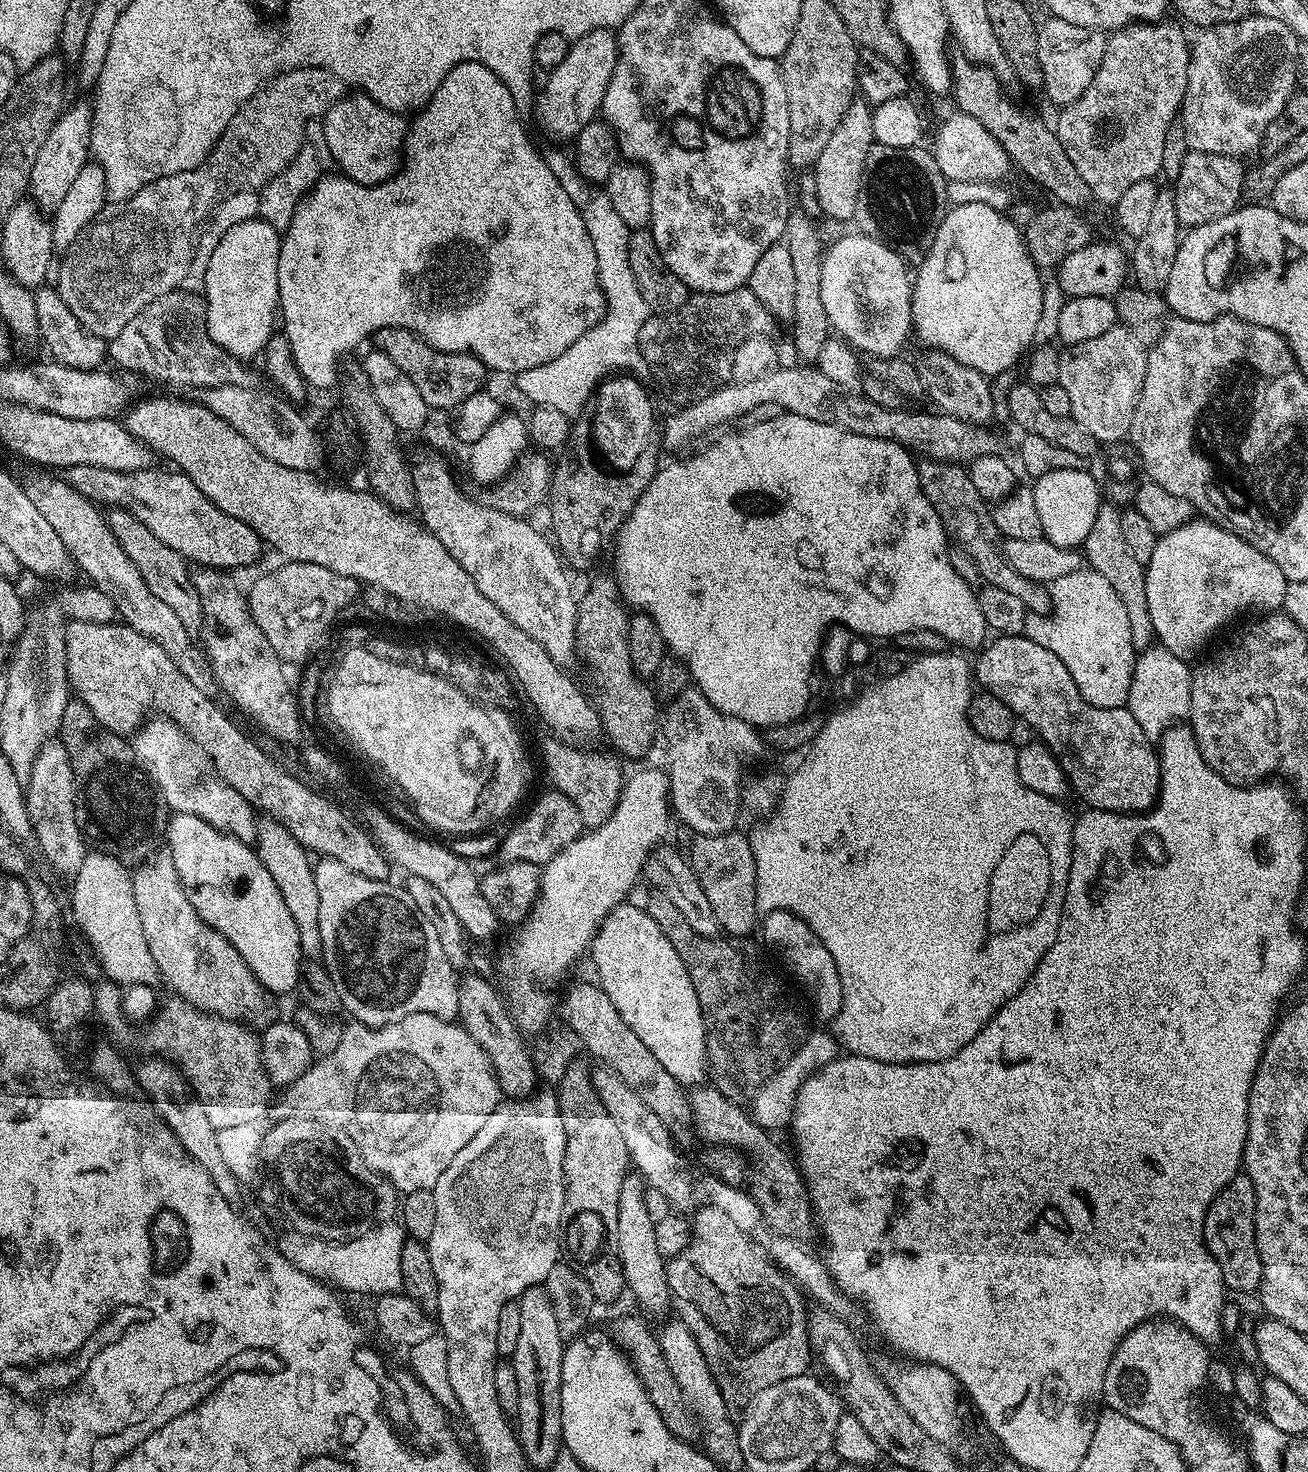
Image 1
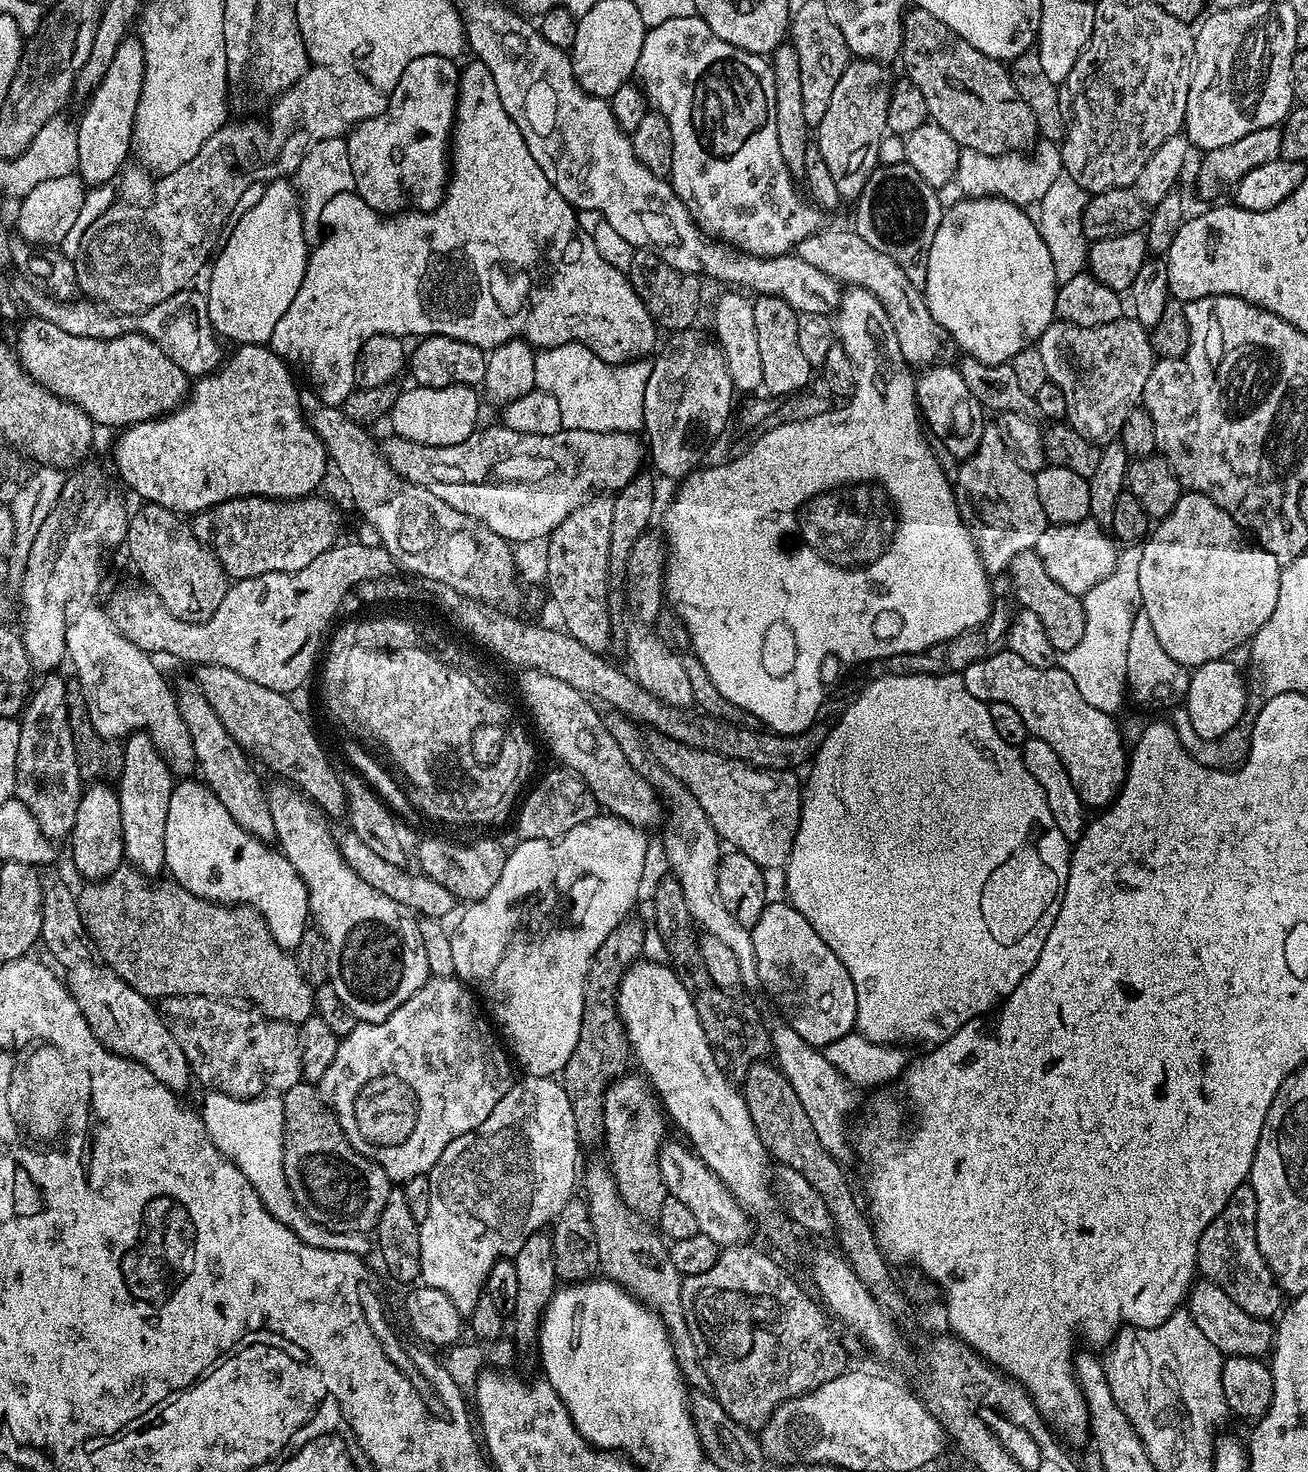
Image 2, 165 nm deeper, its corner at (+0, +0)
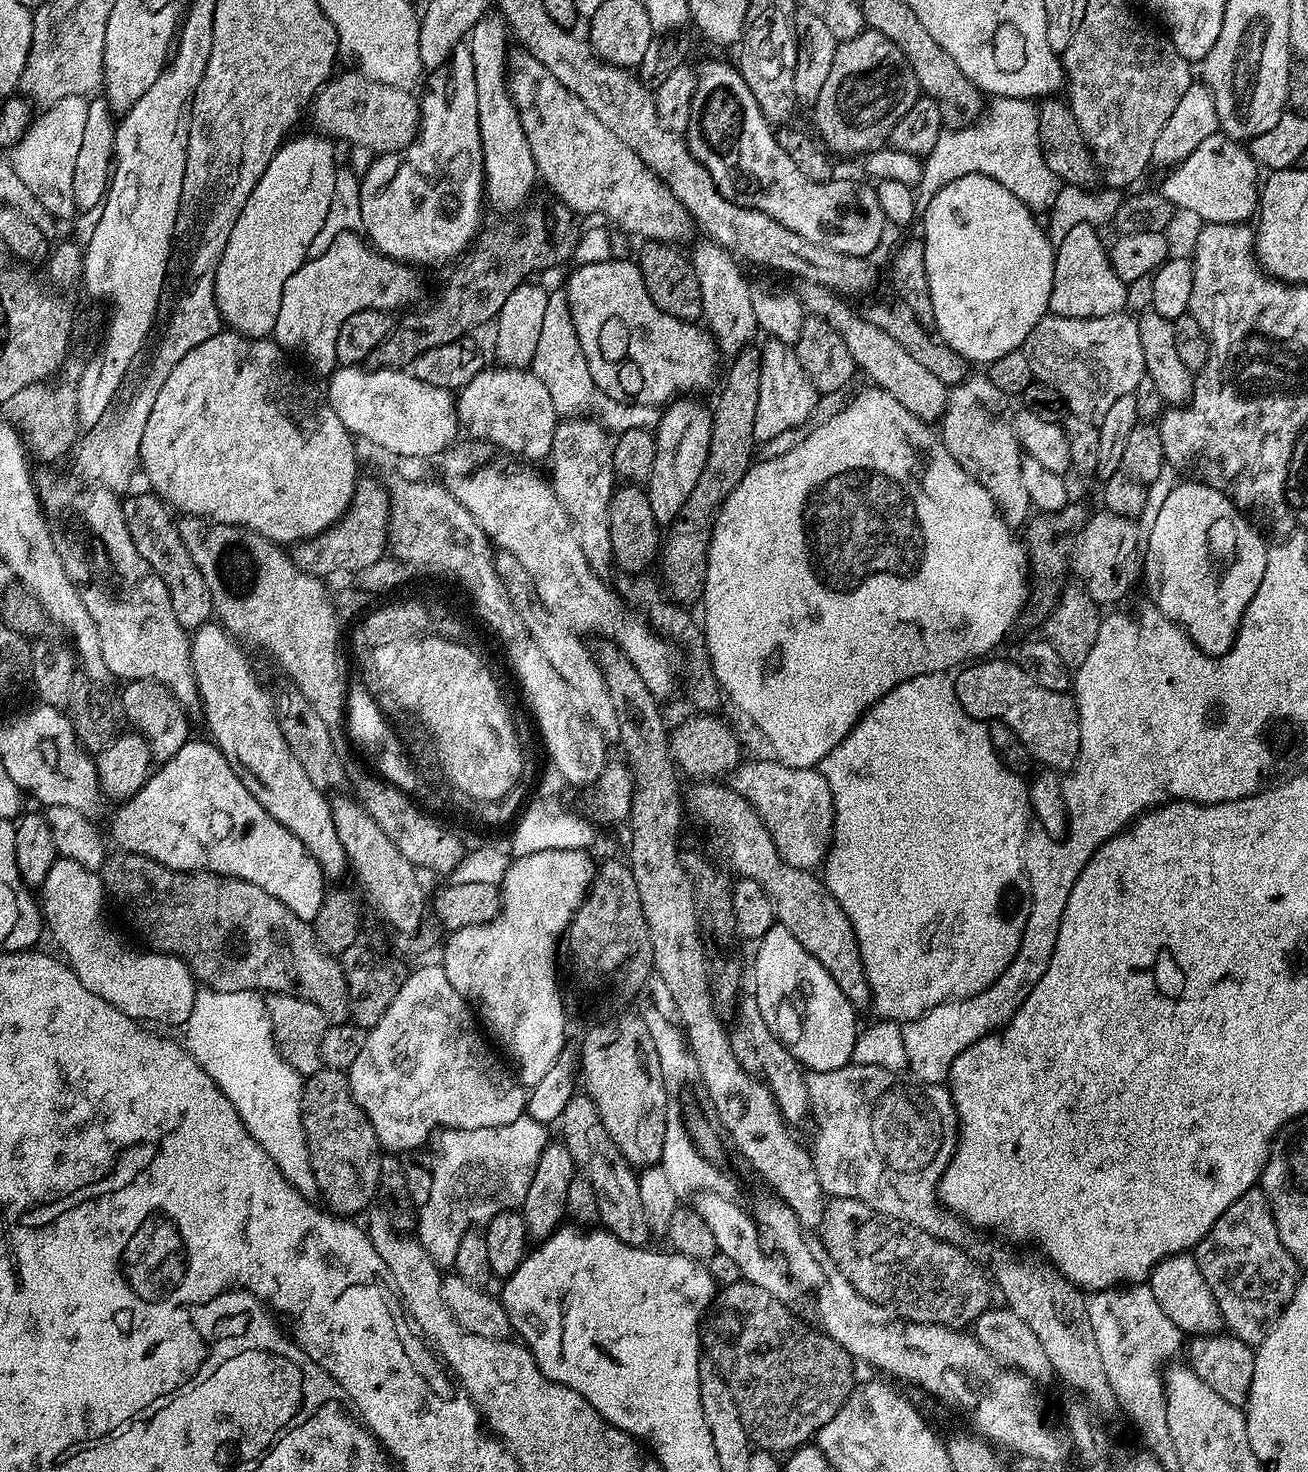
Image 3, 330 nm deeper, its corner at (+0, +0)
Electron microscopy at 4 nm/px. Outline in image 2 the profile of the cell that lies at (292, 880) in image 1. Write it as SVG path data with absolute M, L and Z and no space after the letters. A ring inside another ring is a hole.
M188 678L188 680L175 682L174 693L182 722L186 724L186 730L190 732L190 742L194 742L196 766L203 783L208 785L208 789L215 794L218 802L226 806L230 818L234 818L234 822L238 822L242 830L254 834L254 838L259 840L275 841L276 831L274 818L270 818L268 794L265 785L263 783L260 785L259 774L252 769L253 761L249 753L245 752L238 742L234 742L226 726L218 722L218 714L214 714L210 702L206 702L206 694L202 694L195 679Z

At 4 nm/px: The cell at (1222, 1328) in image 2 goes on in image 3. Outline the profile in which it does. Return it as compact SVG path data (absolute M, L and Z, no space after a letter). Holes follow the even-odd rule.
M1181 1254L1159 1260L1146 1283L1154 1298L1158 1298L1158 1306L1162 1306L1166 1318L1170 1318L1170 1322L1174 1322L1174 1326L1178 1326L1181 1332L1185 1334L1193 1332L1191 1335L1199 1338L1221 1331L1222 1321L1216 1299L1210 1286L1206 1286L1206 1278L1202 1278L1202 1270L1198 1270L1195 1255Z

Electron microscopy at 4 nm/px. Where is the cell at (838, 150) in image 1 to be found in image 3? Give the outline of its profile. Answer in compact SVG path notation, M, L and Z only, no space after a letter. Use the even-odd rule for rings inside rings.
M863 30L856 37L837 43L834 66L830 66L830 74L826 77L822 94L818 94L818 102L814 106L816 128L821 136L819 139L831 153L863 157L889 143L894 126L921 95L918 78L910 62L906 62L902 50L898 50L898 46L894 46L894 42L890 42L890 38L886 38L882 33Z

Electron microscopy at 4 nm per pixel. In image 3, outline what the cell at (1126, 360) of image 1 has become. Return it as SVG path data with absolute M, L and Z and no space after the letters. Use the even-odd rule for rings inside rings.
M1127 311L1115 312L1102 318L1062 318L1049 314L1042 317L1038 326L1030 330L1023 349L1028 355L1033 377L1047 384L1064 400L1071 415L1098 422L1110 410L1110 405L1122 394L1132 394L1138 382L1146 375L1142 358L1142 342L1138 338L1138 319Z

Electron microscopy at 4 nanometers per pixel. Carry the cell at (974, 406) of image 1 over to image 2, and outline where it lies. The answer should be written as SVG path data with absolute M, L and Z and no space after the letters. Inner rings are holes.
M832 228L829 232L824 231L817 230L813 236L801 241L798 245L799 256L833 276L837 282L870 290L870 294L882 302L890 318L890 326L894 326L894 334L898 334L898 346L902 346L902 354L909 365L935 365L941 359L940 351L944 348L944 340L946 344L946 333L934 314L930 314L930 306L922 289L906 278L906 270L898 266L894 258L882 254L882 250L874 250L874 246L870 246L870 242L863 240L855 230L848 229L847 232L844 228Z

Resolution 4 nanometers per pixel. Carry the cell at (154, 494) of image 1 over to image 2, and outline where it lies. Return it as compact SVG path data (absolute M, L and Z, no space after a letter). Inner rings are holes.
M321 494L302 500L269 500L243 496L195 513L191 517L192 535L207 546L233 581L254 578L275 571L292 572L310 565L318 554L335 547L340 536L340 512Z

